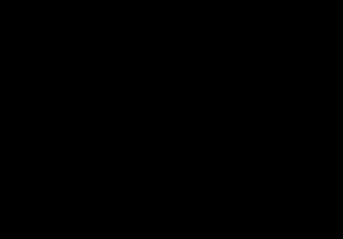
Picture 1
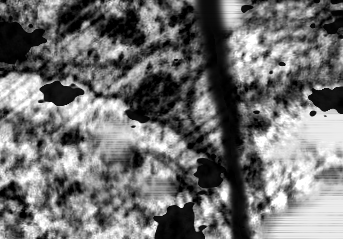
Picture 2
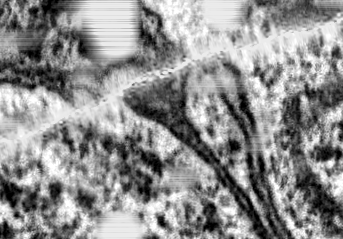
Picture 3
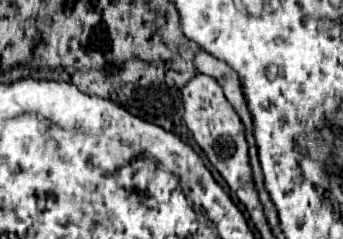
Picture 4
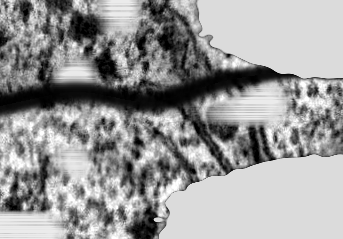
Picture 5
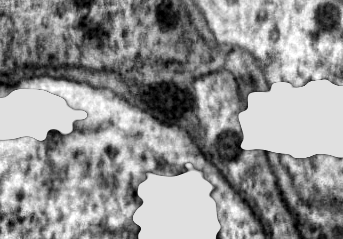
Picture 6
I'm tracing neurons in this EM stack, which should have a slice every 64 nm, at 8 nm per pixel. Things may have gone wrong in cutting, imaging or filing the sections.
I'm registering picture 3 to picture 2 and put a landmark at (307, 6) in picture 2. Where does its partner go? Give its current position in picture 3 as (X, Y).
(317, 5)

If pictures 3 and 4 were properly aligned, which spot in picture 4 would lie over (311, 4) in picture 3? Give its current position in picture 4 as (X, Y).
(320, 0)

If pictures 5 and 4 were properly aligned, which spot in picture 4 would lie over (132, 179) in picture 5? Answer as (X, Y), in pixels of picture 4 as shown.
(136, 202)

